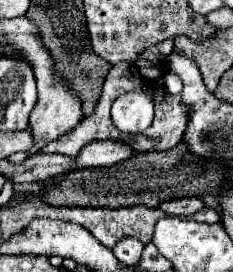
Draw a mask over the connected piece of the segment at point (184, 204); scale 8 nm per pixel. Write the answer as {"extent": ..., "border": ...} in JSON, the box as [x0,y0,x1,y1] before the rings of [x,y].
{"extent":[158,197,204,217],"border":[[[192,197],[192,199],[172,199],[168,203],[162,203],[158,209],[172,217],[192,217],[202,207],[204,207],[204,201],[198,197]]]}

